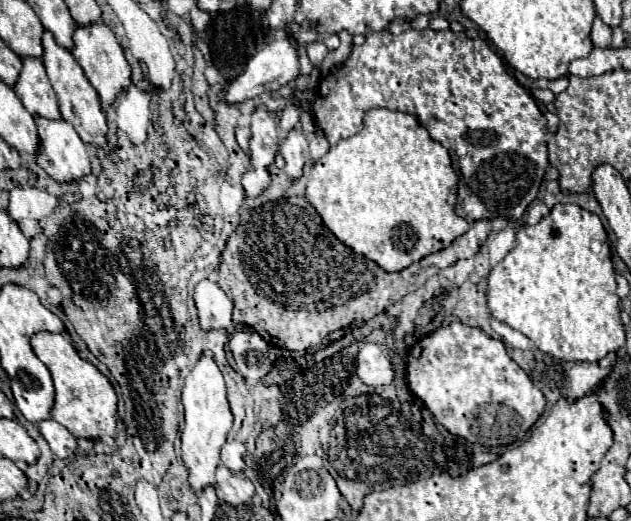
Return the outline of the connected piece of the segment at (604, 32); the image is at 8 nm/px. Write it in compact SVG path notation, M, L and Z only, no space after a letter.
M595 16L591 40L593 40L595 46L611 46L611 28L599 16Z

